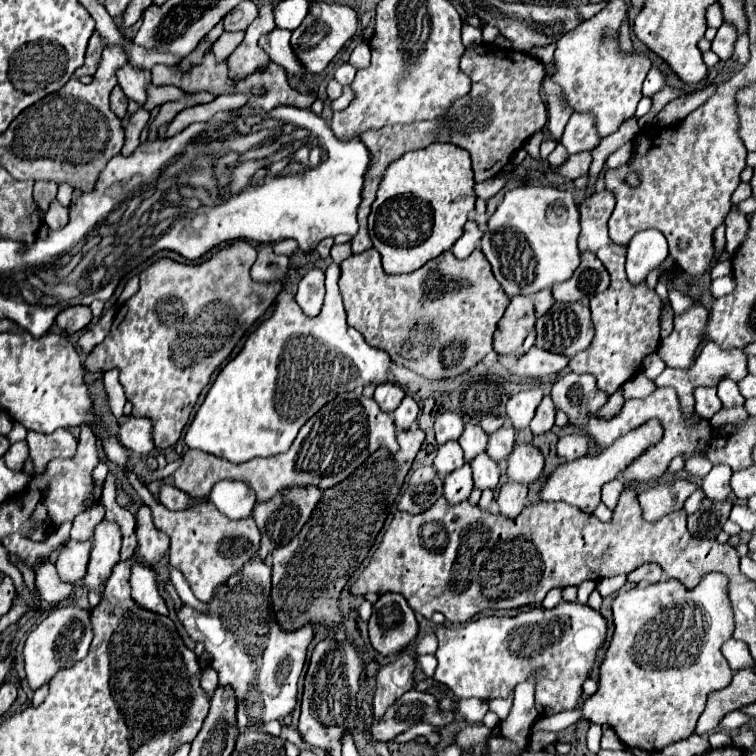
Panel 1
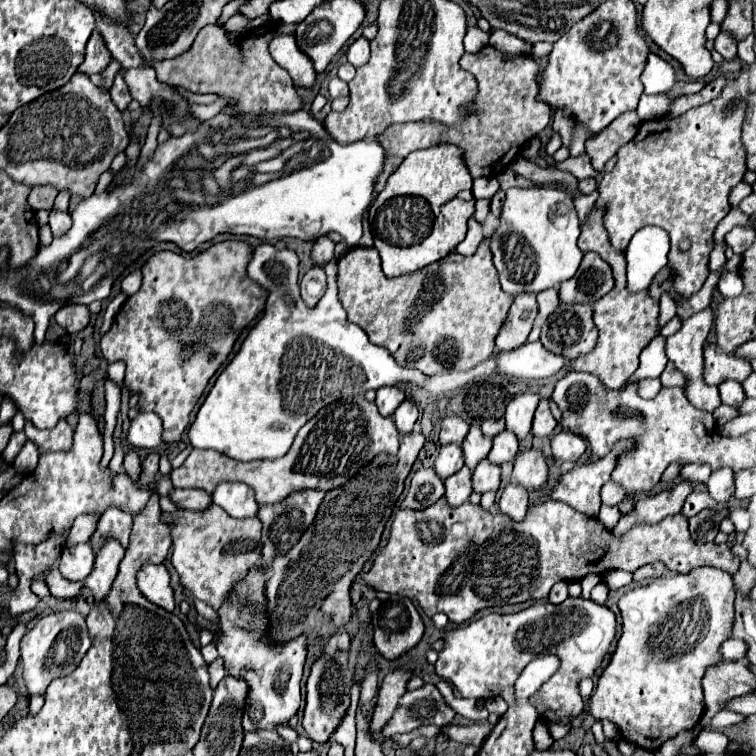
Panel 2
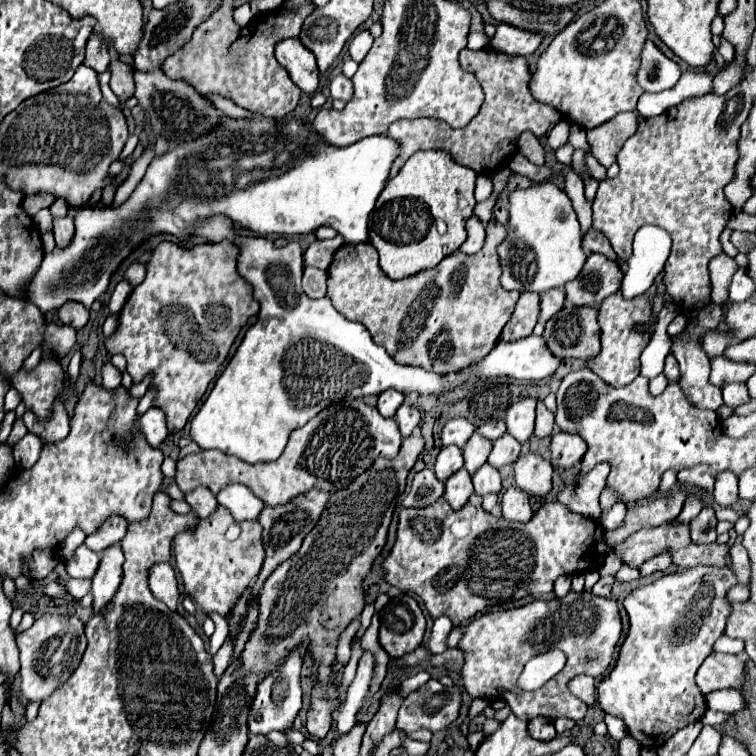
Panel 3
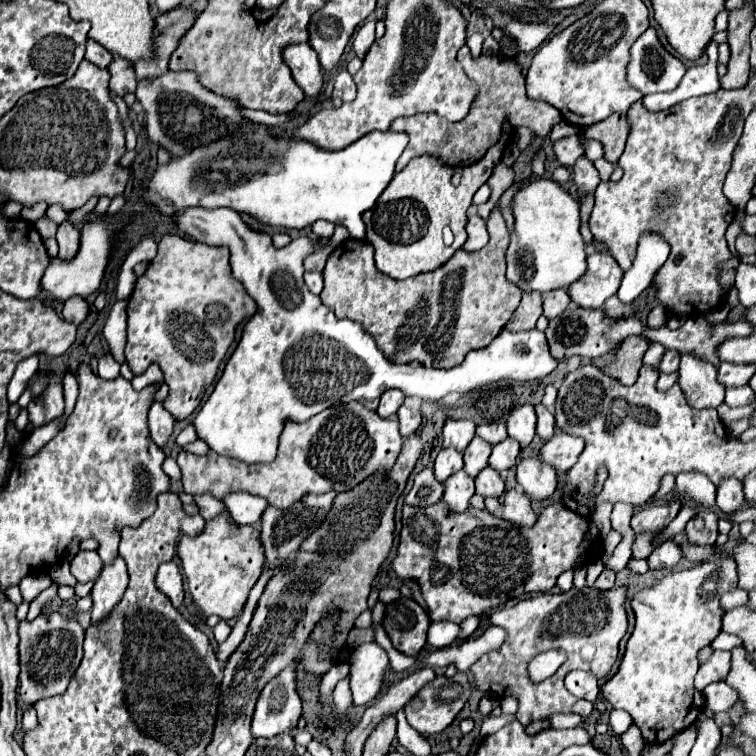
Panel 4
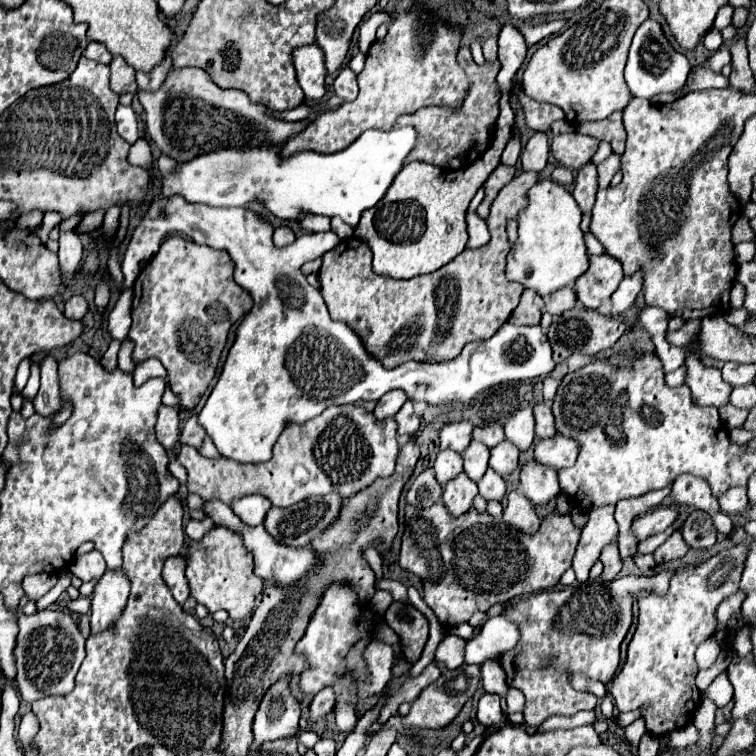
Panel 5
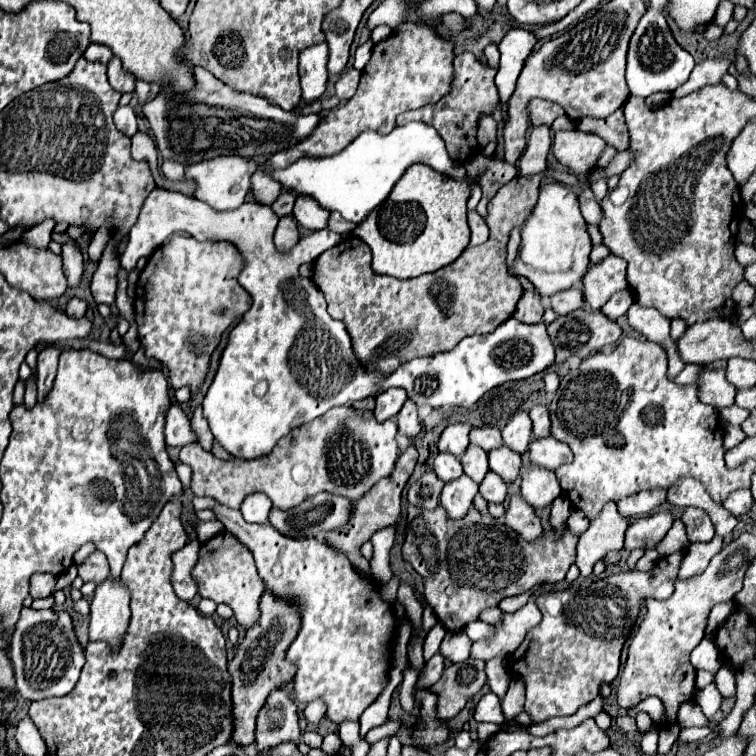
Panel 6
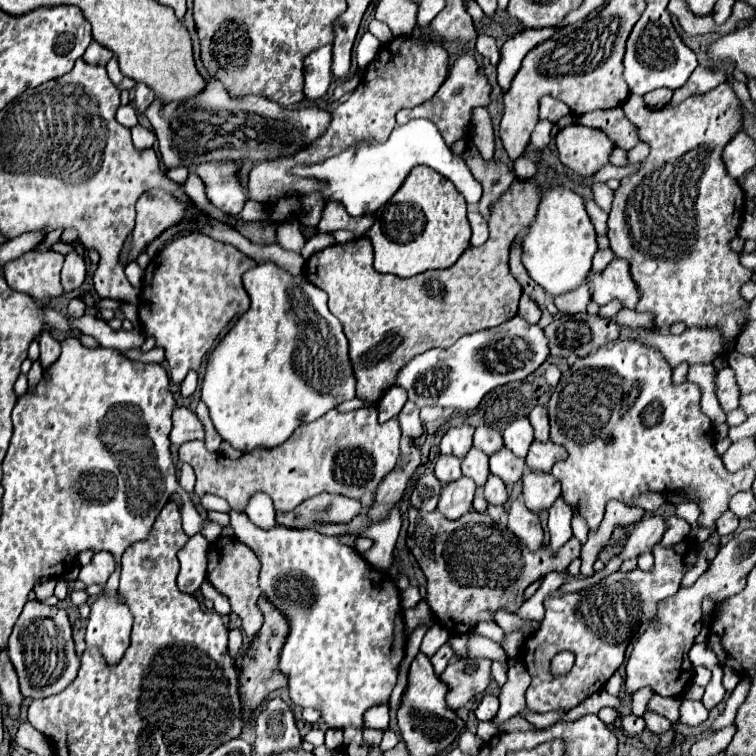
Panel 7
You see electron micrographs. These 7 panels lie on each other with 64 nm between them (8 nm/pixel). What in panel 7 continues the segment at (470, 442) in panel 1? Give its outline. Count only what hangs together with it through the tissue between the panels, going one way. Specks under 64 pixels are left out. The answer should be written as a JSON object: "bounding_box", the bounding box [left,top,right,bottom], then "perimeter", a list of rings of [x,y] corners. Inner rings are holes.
{"bounding_box":[462,448,490,488],"perimeter":[[[472,448],[466,458],[462,460],[462,474],[472,478],[476,482],[478,488],[484,488],[490,470],[488,470],[488,456],[484,456],[484,452],[478,452],[478,448]]]}

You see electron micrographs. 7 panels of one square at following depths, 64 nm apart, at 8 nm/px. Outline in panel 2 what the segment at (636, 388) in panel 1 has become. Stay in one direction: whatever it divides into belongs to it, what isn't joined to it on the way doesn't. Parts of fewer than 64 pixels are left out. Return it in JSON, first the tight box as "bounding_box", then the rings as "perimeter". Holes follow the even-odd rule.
{"bounding_box":[638,378,662,398],"perimeter":[[[654,378],[654,380],[642,380],[642,382],[640,382],[640,388],[638,388],[638,392],[640,392],[644,398],[652,398],[652,396],[656,396],[656,392],[660,392],[660,390],[662,390],[662,384],[660,384],[658,378]]]}

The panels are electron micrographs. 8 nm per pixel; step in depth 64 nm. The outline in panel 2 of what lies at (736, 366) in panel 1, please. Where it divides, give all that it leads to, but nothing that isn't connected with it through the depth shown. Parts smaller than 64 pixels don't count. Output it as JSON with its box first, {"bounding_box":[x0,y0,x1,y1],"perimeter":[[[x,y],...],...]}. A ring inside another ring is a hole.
{"bounding_box":[660,346,752,388],"perimeter":[[[714,346],[704,350],[704,380],[710,386],[718,386],[726,380],[736,380],[736,382],[744,382],[748,378],[748,374],[752,374],[752,366],[748,360],[744,358],[736,358],[734,354],[726,354],[726,352],[718,352]],[[668,362],[660,380],[662,380],[662,386],[680,386],[680,388],[684,388],[684,374],[672,362]]]}

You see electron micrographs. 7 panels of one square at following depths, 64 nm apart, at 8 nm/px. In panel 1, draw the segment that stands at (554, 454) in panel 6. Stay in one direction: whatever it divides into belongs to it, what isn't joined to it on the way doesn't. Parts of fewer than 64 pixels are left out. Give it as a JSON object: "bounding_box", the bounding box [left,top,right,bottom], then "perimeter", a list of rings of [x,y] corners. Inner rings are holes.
{"bounding_box":[556,434,588,462],"perimeter":[[[570,434],[558,438],[556,454],[562,462],[572,462],[576,458],[582,458],[586,456],[586,452],[588,452],[588,438],[584,434]]]}

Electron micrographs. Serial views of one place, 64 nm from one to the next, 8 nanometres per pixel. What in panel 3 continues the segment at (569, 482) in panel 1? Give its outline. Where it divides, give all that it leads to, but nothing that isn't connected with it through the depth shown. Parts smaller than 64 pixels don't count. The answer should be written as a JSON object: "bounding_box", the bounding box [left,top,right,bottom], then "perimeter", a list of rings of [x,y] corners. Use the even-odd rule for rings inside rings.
{"bounding_box":[558,464,610,520],"perimeter":[[[598,464],[584,478],[578,478],[574,488],[564,488],[558,494],[558,502],[566,504],[572,512],[578,512],[578,514],[588,516],[592,520],[598,520],[600,518],[598,498],[606,486],[608,472],[610,472],[608,464]]]}

